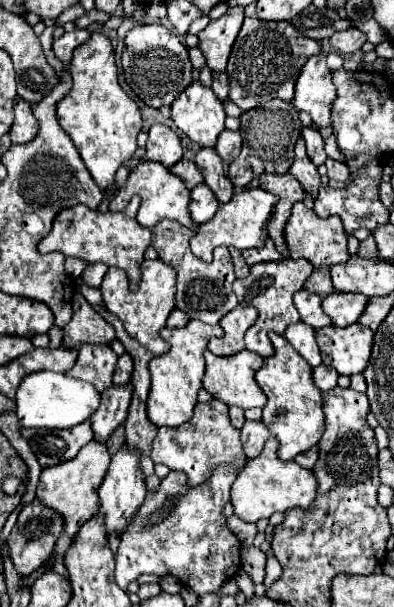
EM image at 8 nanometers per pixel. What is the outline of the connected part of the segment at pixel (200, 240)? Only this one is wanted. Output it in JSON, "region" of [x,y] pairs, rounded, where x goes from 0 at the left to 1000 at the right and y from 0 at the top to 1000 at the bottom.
{"region":[[[637,308],[637,311],[617,311],[617,315],[596,318],[581,334],[566,334],[551,344],[551,351],[536,364],[500,371],[500,381],[485,390],[485,414],[515,430],[536,430],[536,417],[556,404],[596,407],[607,414],[622,414],[637,407],[668,407],[668,400],[678,394],[678,364],[693,351],[698,338],[703,338],[703,325],[657,308],[647,308],[647,311]]]}

